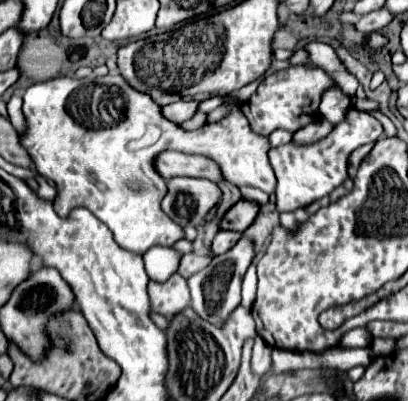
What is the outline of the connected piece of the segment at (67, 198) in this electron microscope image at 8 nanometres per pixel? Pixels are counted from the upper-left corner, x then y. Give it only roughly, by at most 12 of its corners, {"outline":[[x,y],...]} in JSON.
{"outline":[[120,74],[24,92],[20,144],[122,248],[172,246],[162,150],[274,194],[240,100],[194,132]]}

